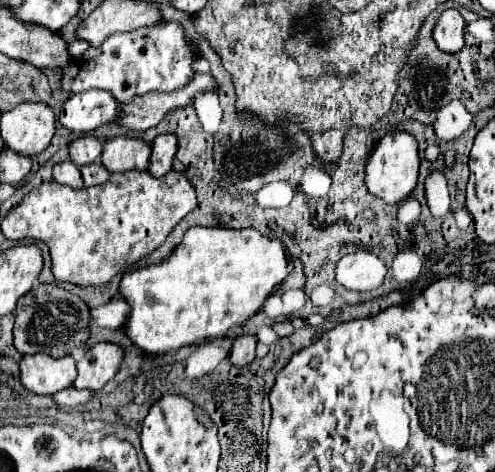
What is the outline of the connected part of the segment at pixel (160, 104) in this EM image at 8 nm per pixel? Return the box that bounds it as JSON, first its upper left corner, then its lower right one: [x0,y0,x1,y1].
[116,74,216,130]

